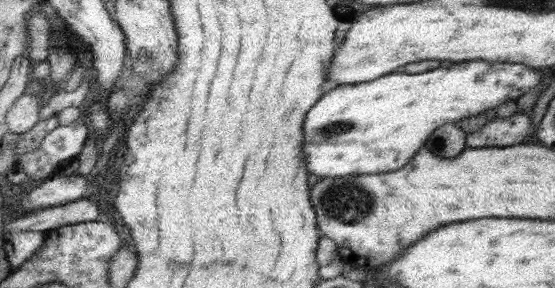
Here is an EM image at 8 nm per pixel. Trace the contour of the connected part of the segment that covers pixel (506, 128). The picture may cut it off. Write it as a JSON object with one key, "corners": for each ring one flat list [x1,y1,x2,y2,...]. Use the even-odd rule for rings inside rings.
{"corners":[[516,113,511,117,500,117,485,123,473,133,466,134,467,147,509,147,523,144,532,135,529,129,530,116]]}

